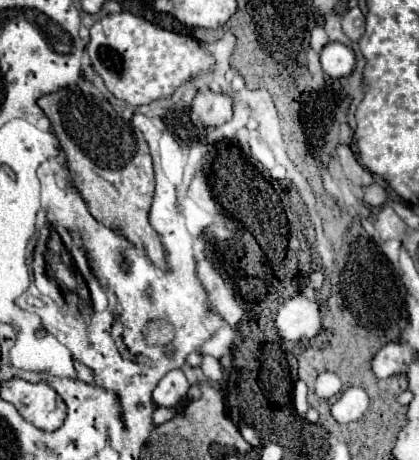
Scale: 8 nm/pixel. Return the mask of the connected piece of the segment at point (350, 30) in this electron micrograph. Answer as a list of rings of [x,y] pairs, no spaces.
[[[352,8],[352,10],[348,10],[344,14],[344,18],[342,18],[342,30],[344,30],[344,34],[350,40],[358,42],[362,38],[362,34],[364,34],[364,28],[366,28],[366,20],[364,20],[364,14],[362,14],[360,8]]]

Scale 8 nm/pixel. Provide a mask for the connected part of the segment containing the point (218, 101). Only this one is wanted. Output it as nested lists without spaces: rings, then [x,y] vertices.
[[[200,92],[194,96],[190,120],[198,130],[222,126],[232,118],[232,100],[220,92]]]

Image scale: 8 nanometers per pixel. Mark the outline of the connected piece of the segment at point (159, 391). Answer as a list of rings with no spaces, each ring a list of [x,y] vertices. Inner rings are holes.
[[[170,370],[170,374],[166,374],[166,378],[162,378],[158,388],[154,390],[154,404],[172,406],[180,402],[186,396],[186,392],[188,392],[186,376],[180,370]]]

